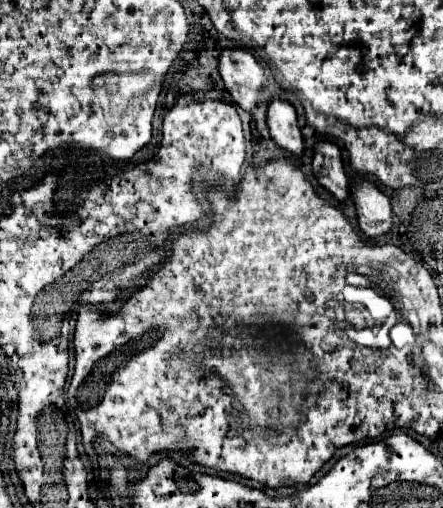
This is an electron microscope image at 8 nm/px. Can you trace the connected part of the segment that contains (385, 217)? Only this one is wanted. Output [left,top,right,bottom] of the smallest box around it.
[352,181,392,239]

